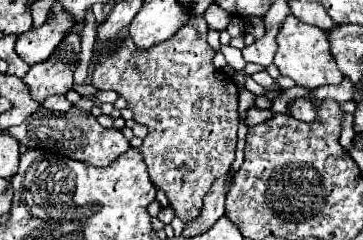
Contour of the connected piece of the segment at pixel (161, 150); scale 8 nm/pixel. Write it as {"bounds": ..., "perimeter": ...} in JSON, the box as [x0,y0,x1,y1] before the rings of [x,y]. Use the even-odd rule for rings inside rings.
{"bounds":[92,17,238,223],"perimeter":[[[204,17],[190,19],[184,27],[178,29],[168,41],[154,45],[146,51],[138,51],[130,37],[114,39],[108,47],[102,47],[94,53],[94,69],[92,69],[92,87],[116,91],[120,97],[128,101],[128,109],[132,109],[132,119],[140,125],[148,127],[148,135],[142,139],[138,151],[148,167],[150,181],[156,189],[162,189],[174,209],[176,217],[190,223],[198,217],[202,199],[210,191],[212,183],[226,175],[236,149],[236,133],[238,133],[238,87],[234,81],[218,71],[212,63],[216,51],[206,43],[208,23]]]}

